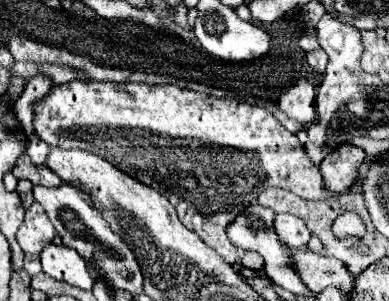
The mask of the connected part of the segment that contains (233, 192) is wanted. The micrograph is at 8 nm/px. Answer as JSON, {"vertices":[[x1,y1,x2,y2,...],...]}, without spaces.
{"vertices":[[71,80,53,86,45,98,33,104,33,112,33,130,43,142,61,150,85,150,97,154,131,178,155,188,175,206,179,220,189,230,197,232,201,240,217,250,229,264,239,260,239,248,227,238,227,226,243,214,241,210,257,200,259,190,283,188,305,200,333,196,323,188,321,172,307,162,297,138,261,106,229,98,213,98,179,86]]}

